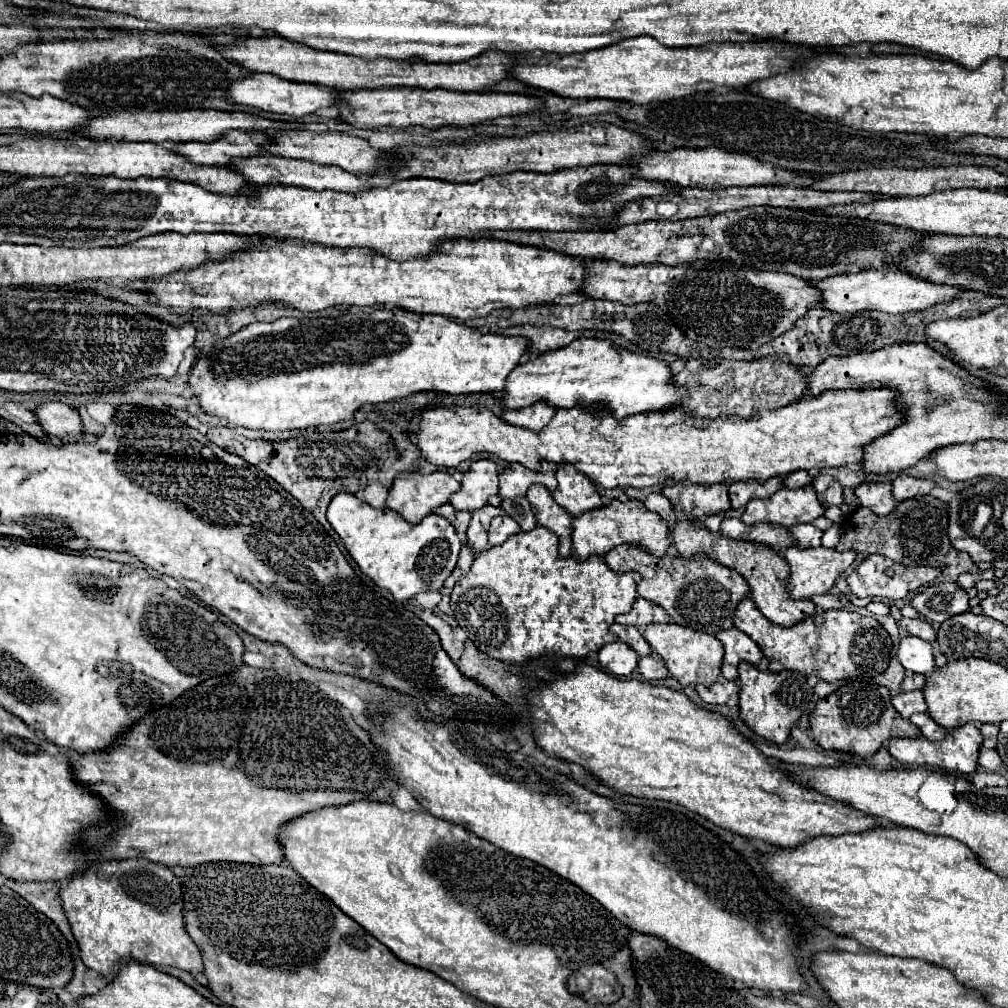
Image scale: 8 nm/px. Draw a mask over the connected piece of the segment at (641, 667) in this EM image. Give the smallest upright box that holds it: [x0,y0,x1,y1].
[638,653,668,681]

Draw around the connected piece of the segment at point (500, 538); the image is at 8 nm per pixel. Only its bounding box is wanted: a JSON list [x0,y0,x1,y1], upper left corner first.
[488,515,520,545]

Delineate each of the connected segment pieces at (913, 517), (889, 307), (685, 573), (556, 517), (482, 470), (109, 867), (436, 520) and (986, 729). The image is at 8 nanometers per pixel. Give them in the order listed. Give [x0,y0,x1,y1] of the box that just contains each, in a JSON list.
[[836,495,976,581],[814,267,966,313],[606,545,750,635],[528,485,572,557],[450,459,498,511],[62,859,204,975],[328,491,462,601],[980,725,998,749]]

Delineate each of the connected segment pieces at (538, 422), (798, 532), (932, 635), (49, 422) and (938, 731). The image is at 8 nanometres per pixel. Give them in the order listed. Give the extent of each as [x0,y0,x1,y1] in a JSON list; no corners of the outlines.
[[502,403,556,431],[788,525,822,547],[900,619,936,643],[36,401,84,437],[910,713,946,741]]

